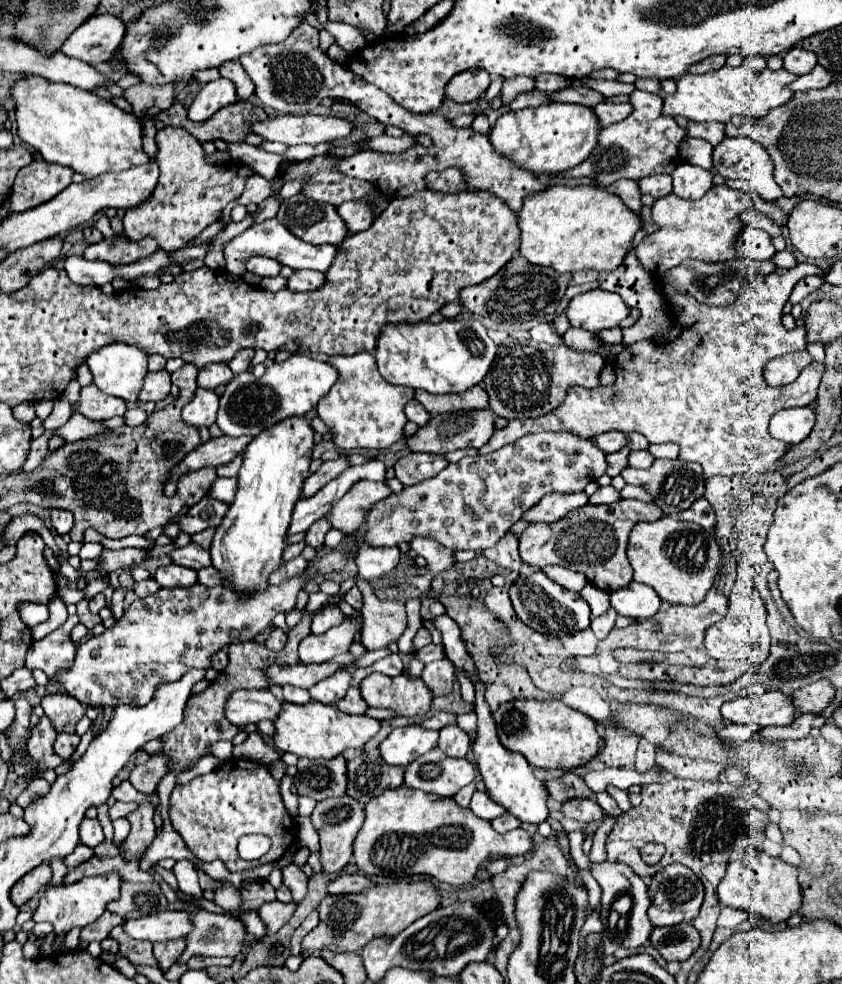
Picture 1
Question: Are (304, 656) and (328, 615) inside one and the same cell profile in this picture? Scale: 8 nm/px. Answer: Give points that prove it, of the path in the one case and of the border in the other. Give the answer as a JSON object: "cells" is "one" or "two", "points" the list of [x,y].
{"cells":"two","points":[[311,633],[324,634],[333,626],[341,624],[346,617]]}

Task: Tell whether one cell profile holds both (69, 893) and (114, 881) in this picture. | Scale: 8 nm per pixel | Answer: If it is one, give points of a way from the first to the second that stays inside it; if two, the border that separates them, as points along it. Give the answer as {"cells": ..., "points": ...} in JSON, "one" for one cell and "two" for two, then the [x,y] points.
{"cells":"one","points":[[106,887]]}

